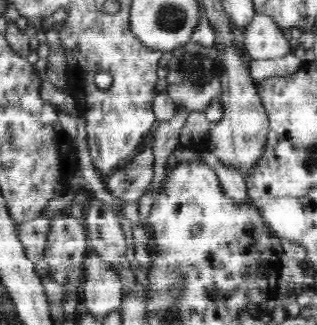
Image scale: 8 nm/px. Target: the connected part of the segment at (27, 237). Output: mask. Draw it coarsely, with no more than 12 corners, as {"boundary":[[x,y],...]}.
{"boundary":[[40,215],[17,226],[26,258],[44,257],[52,219]]}

